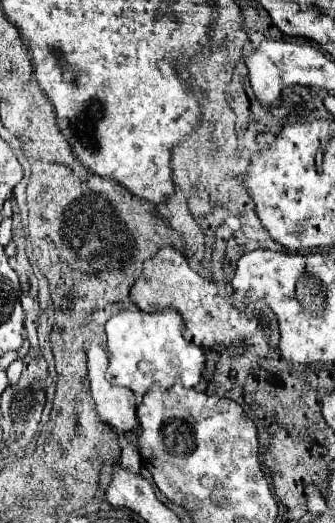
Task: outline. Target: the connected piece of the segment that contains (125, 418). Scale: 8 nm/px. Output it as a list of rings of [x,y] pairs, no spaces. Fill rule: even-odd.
[[[91,343],[87,349],[87,369],[91,383],[91,397],[95,401],[99,419],[115,427],[119,433],[137,431],[137,415],[135,415],[135,397],[131,389],[113,387],[105,379],[107,369],[107,353],[101,345]]]

